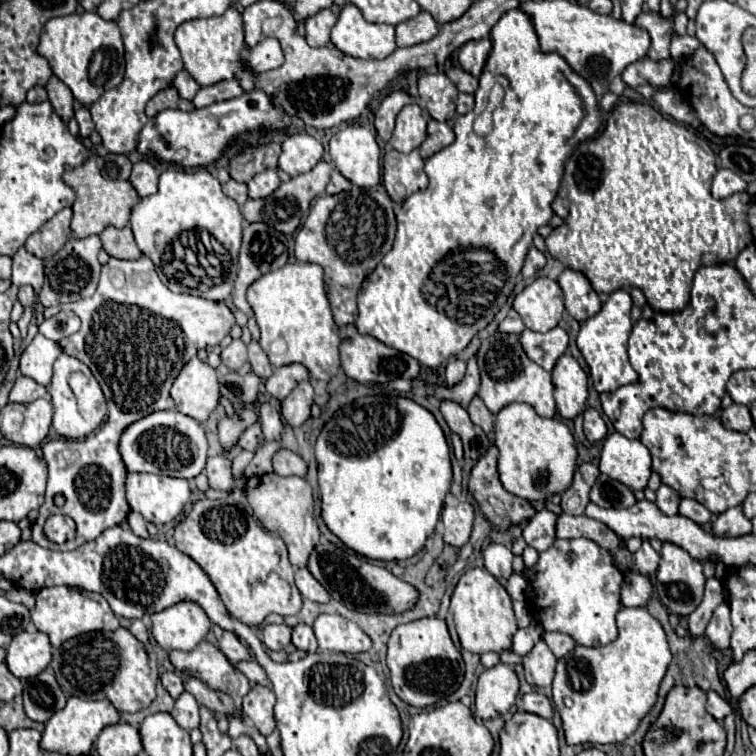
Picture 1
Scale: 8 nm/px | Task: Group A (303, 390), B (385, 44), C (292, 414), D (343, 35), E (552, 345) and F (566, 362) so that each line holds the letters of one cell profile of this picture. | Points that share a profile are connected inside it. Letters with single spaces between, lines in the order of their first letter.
A C
B D
E
F

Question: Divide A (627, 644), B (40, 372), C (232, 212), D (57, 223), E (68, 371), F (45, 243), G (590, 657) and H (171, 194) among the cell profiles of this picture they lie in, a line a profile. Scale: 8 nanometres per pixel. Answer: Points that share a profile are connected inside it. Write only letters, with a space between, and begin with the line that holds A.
A G
B
C H
D F
E

